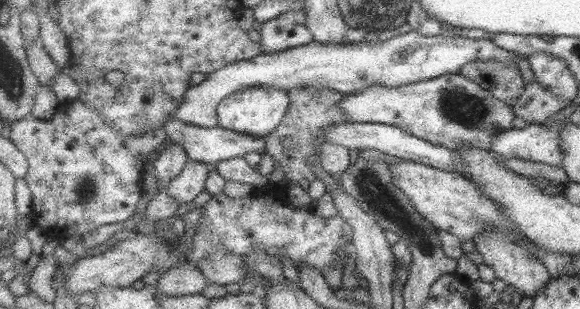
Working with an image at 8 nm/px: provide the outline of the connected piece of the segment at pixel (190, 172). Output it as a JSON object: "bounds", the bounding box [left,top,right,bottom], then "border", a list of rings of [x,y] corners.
{"bounds":[168,159,210,205],"border":[[[190,159],[182,174],[169,182],[168,195],[173,196],[178,205],[196,200],[198,194],[206,191],[208,174],[210,166]]]}

